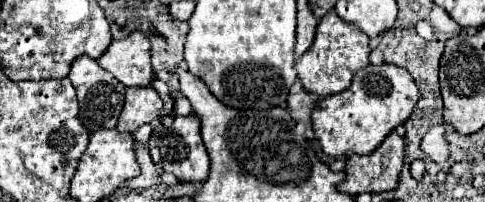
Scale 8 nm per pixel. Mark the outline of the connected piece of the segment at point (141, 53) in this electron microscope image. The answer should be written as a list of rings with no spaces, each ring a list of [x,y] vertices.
[[[139,31],[121,41],[111,41],[97,63],[113,73],[125,87],[147,87],[155,79],[149,59],[149,41]]]

